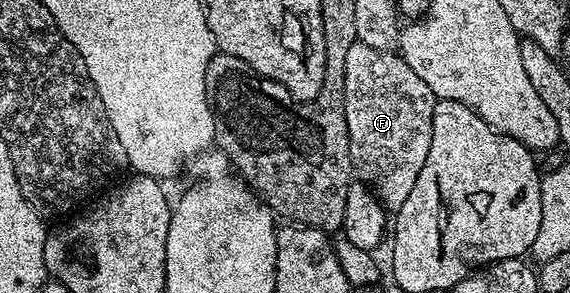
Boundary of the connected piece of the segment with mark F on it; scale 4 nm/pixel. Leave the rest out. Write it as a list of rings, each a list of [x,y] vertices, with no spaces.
[[[358,40],[353,44],[353,48],[349,48],[349,56],[345,56],[343,103],[345,104],[345,124],[349,128],[351,169],[354,177],[366,186],[370,186],[372,192],[378,196],[380,202],[383,203],[388,211],[394,212],[399,210],[401,204],[405,204],[410,190],[413,189],[413,184],[417,184],[417,176],[421,172],[421,168],[425,168],[425,156],[429,156],[429,140],[433,140],[433,108],[436,101],[436,96],[429,88],[429,84],[425,84],[425,80],[421,80],[421,76],[417,76],[417,72],[413,72],[413,68],[409,68],[409,64],[405,64],[405,60],[398,53],[390,50],[369,48],[369,44],[361,44]]]

